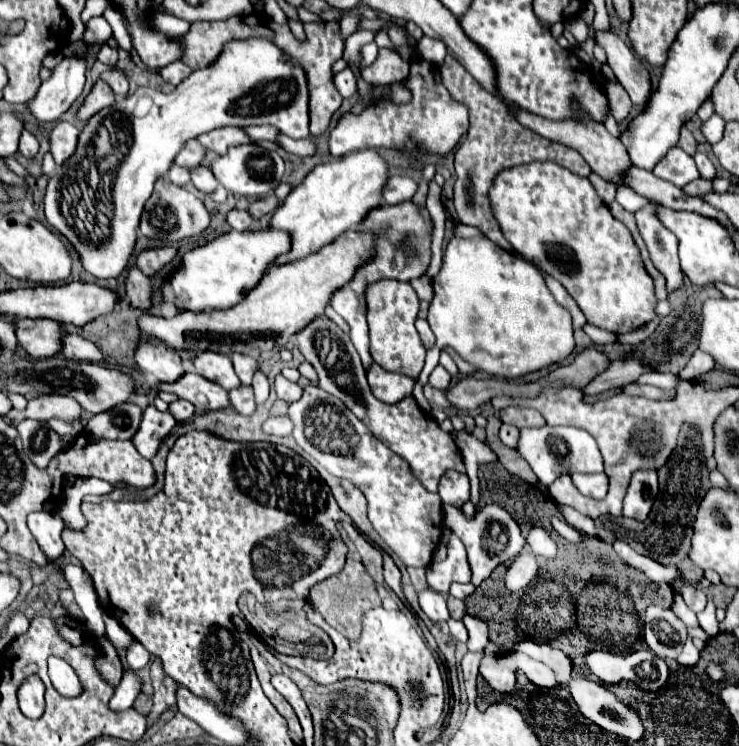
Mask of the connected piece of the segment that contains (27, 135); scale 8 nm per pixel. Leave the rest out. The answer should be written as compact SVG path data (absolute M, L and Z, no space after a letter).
M24 131L22 133L18 153L24 155L24 157L36 157L36 153L38 153L38 139L30 131Z

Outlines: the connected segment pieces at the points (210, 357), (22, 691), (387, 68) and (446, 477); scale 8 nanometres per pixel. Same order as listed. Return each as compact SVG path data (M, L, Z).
M206 351L194 359L194 367L196 367L198 375L202 375L208 381L218 383L226 391L240 387L240 379L234 373L234 367L232 367L232 361L228 355Z
M30 675L26 683L18 689L18 705L20 711L30 719L36 720L44 713L44 683L38 675Z
M380 49L378 59L374 65L364 69L362 79L370 85L384 85L384 83L398 83L408 77L408 63L394 51Z
M446 471L438 485L438 495L444 505L462 507L470 499L470 481L464 473L458 471Z

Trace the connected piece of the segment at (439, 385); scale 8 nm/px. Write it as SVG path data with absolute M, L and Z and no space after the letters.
M438 365L432 373L430 373L430 379L428 379L428 383L432 385L432 387L436 387L436 389L446 389L448 387L448 381L450 381L452 377L450 377L450 373L442 367L442 365Z

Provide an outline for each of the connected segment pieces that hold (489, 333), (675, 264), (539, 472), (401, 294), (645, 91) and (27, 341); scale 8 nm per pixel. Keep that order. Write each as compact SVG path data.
M452 237L444 251L442 269L432 279L432 285L434 299L428 309L428 323L436 335L436 345L456 349L462 359L490 375L506 379L522 377L558 363L574 351L572 317L552 299L540 271L530 261L516 253L504 251L486 237Z
M650 203L648 207L644 207L644 211L638 211L634 217L638 231L648 247L650 259L654 267L664 275L666 291L668 295L672 295L674 291L684 287L684 273L678 261L678 239L660 223L660 219L652 215L652 207L656 207L656 203Z
M550 425L534 427L534 429L522 427L516 451L532 467L532 471L536 473L538 481L544 487L550 487L564 473L564 469L568 473L574 473L574 471L578 471L578 473L600 473L600 471L604 471L600 449L598 449L594 437L584 429L550 427Z
M384 279L384 281L368 287L366 299L368 299L368 325L370 325L370 353L372 353L374 361L386 371L394 371L394 373L404 371L402 375L418 379L418 375L424 367L426 349L414 327L414 321L418 317L416 291L412 289L410 283Z
M612 31L596 33L596 43L604 47L608 55L608 65L614 71L618 83L630 95L630 101L636 107L646 107L652 97L652 87L650 87L650 75L644 63L636 59L630 47L624 41L620 41L620 37L614 35Z
M20 319L16 321L18 345L34 359L54 357L64 347L64 325L52 319Z

